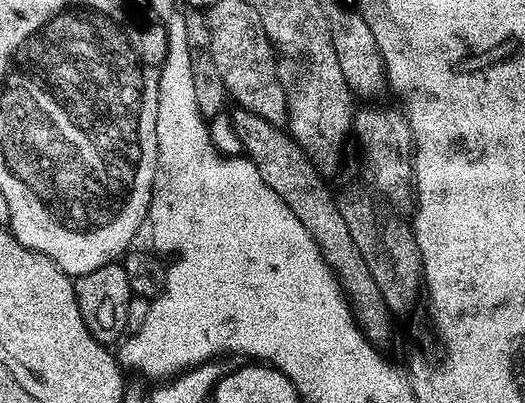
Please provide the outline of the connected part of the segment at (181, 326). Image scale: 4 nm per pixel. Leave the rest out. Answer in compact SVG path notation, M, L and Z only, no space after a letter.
M175 37L169 43L169 48L165 54L165 64L161 70L159 77L159 113L157 114L157 172L153 178L153 196L149 202L149 213L147 216L147 231L149 227L149 235L153 238L152 250L158 256L166 257L170 255L173 260L168 260L165 268L165 288L163 293L157 299L152 300L149 305L149 312L147 319L143 322L143 326L134 335L129 335L128 338L120 344L119 362L122 368L129 369L134 367L137 371L142 371L145 375L163 375L159 377L171 377L176 373L182 372L185 368L193 368L196 365L206 364L216 355L250 355L250 360L260 361L262 364L275 367L275 355L373 355L378 348L365 336L364 331L361 330L356 318L355 312L345 294L342 290L338 275L329 267L327 261L321 256L321 251L317 247L317 242L311 237L311 233L307 233L307 229L303 229L303 225L299 221L299 217L295 217L295 213L291 213L291 209L287 209L287 205L283 201L283 197L279 197L279 193L275 193L275 189L271 189L267 185L267 181L263 181L263 177L259 177L259 169L255 169L255 165L247 157L219 157L217 151L209 142L209 128L206 120L202 118L199 109L196 107L195 92L194 92L194 78L191 77L191 62L190 54L187 47L187 37Z

